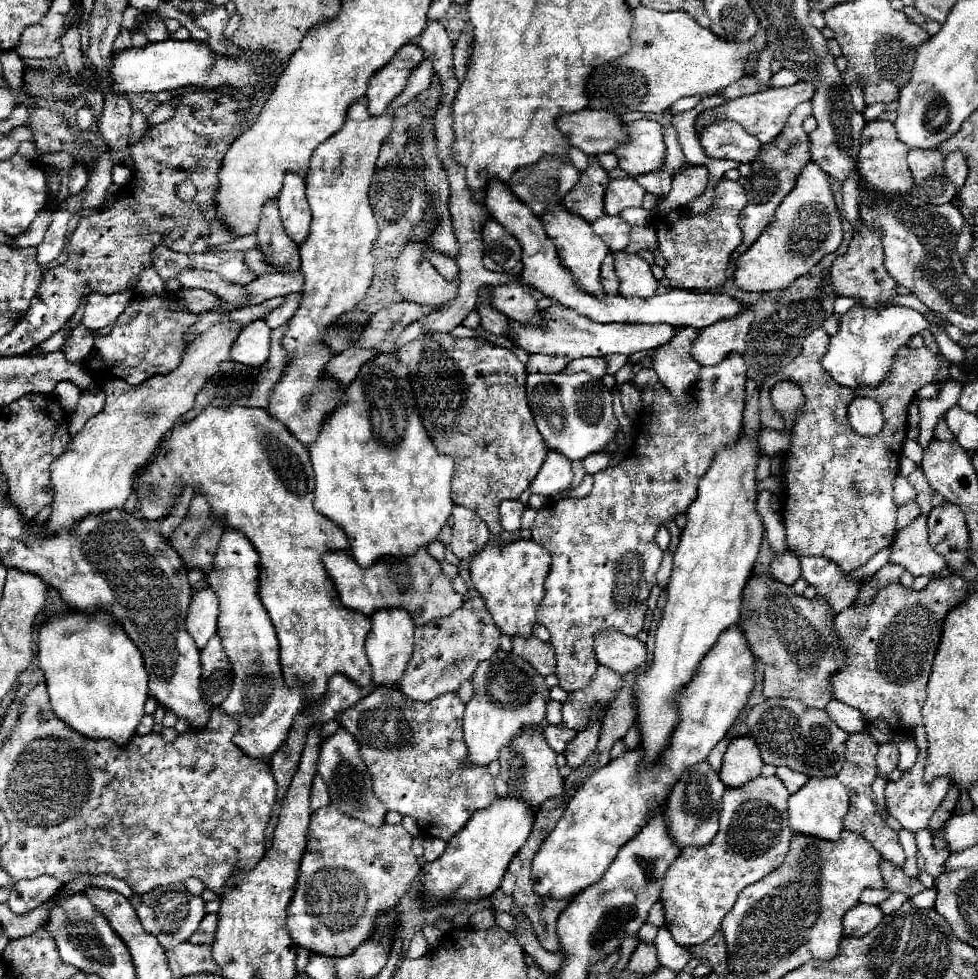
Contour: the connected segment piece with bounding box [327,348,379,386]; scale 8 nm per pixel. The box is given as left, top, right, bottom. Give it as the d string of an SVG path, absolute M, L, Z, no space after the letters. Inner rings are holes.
M349 348L349 352L341 352L341 356L333 356L327 368L333 374L333 378L337 378L341 384L347 386L357 378L361 366L373 360L373 356L377 354L379 350L375 348Z

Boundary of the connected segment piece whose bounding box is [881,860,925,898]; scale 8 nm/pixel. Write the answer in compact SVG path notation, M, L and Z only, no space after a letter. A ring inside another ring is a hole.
M885 860L881 862L881 874L885 876L889 892L903 892L903 894L907 894L911 898L917 892L925 890L925 886L919 880L913 880L909 876L905 876L905 872L901 868L895 868L893 864L887 864Z

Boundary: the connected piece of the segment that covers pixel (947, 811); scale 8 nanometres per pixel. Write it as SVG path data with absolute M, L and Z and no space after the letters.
M953 786L949 788L944 800L939 805L938 809L933 814L930 822L929 828L932 831L937 831L941 828L943 823L952 815L953 809L956 805L958 798L958 789Z

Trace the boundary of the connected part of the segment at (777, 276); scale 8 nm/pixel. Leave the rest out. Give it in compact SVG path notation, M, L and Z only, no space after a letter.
M809 162L795 188L785 196L775 212L773 222L735 262L735 284L745 292L773 292L789 288L793 280L807 274L825 254L839 248L843 228L839 210L835 206L829 176L819 164Z

